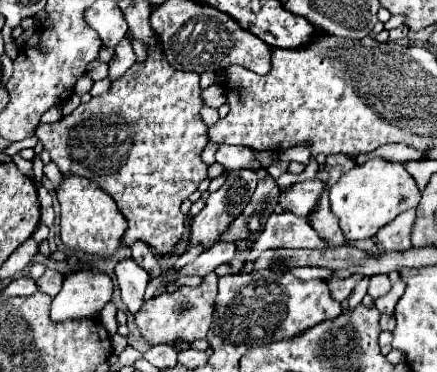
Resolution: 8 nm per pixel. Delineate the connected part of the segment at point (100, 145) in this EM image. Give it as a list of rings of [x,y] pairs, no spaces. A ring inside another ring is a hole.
[[[160,39],[146,51],[146,61],[134,63],[122,77],[114,79],[106,93],[92,97],[72,115],[52,125],[40,125],[36,135],[44,149],[50,151],[52,161],[62,173],[74,173],[96,181],[116,201],[120,213],[128,221],[128,231],[120,239],[122,245],[130,247],[134,241],[142,241],[148,243],[148,247],[152,247],[156,253],[164,255],[174,249],[184,233],[186,217],[180,211],[180,203],[188,199],[198,189],[200,181],[208,177],[208,165],[200,159],[200,153],[208,143],[208,127],[200,117],[200,75],[170,67],[164,57]]]

